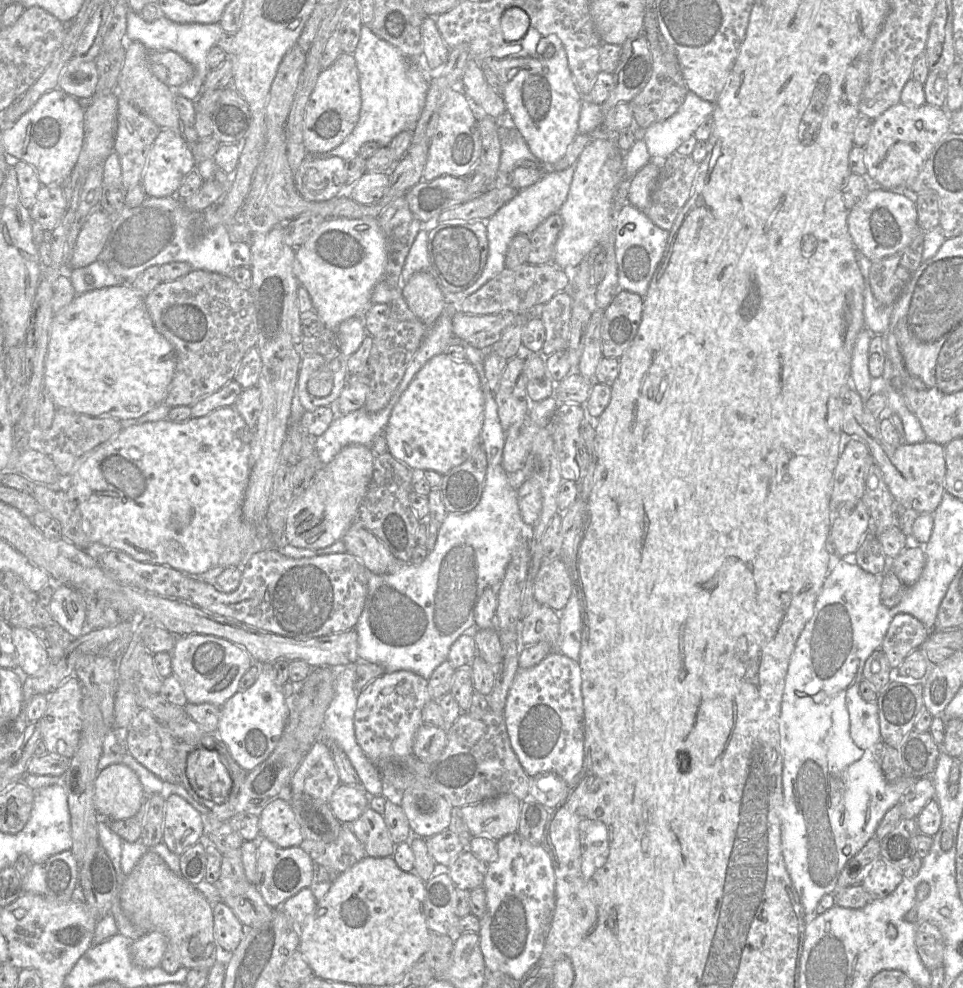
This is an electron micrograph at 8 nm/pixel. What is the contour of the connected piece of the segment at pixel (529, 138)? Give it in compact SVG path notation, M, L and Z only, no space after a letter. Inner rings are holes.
M555 34L542 37L541 40L542 44L552 43L555 47L555 54L550 59L491 58L488 66L503 82L508 123L517 128L530 152L542 166L552 166L565 155L578 134L583 97L575 86L561 40Z

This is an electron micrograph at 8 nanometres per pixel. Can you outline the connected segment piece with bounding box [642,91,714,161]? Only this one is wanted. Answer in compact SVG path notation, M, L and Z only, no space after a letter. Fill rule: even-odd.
M688 91L684 102L670 118L654 123L643 131L651 161L663 161L694 136L699 125L714 111L714 103Z

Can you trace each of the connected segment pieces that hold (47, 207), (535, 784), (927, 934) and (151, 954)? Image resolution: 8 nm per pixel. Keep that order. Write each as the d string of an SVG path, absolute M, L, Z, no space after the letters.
M42 185L37 192L36 201L30 210L33 222L45 231L53 231L65 212L66 200L62 186Z
M555 773L530 777L529 796L547 809L555 809L569 793L569 785Z
M922 923L916 932L915 944L921 962L929 971L943 965L944 940L937 926Z
M150 932L134 940L130 954L135 965L141 968L159 966L165 951L169 947L167 937L161 932Z

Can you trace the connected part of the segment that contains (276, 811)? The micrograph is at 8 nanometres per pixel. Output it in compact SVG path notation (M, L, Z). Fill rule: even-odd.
M274 798L262 808L259 831L260 836L282 848L299 846L304 841L296 815L284 798Z

